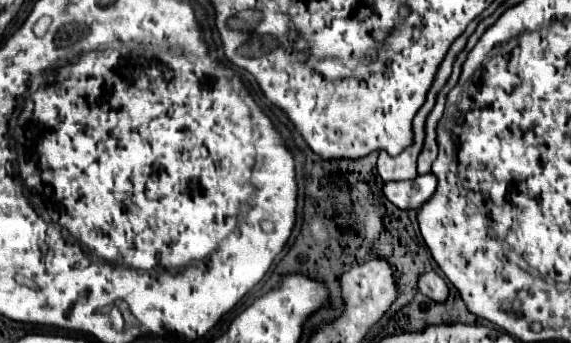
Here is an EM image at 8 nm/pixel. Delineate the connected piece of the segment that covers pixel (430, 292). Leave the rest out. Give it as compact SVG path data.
M425 272L419 276L419 282L417 282L417 288L421 294L437 300L437 302L443 302L447 298L447 284L445 280L437 274L437 272Z

